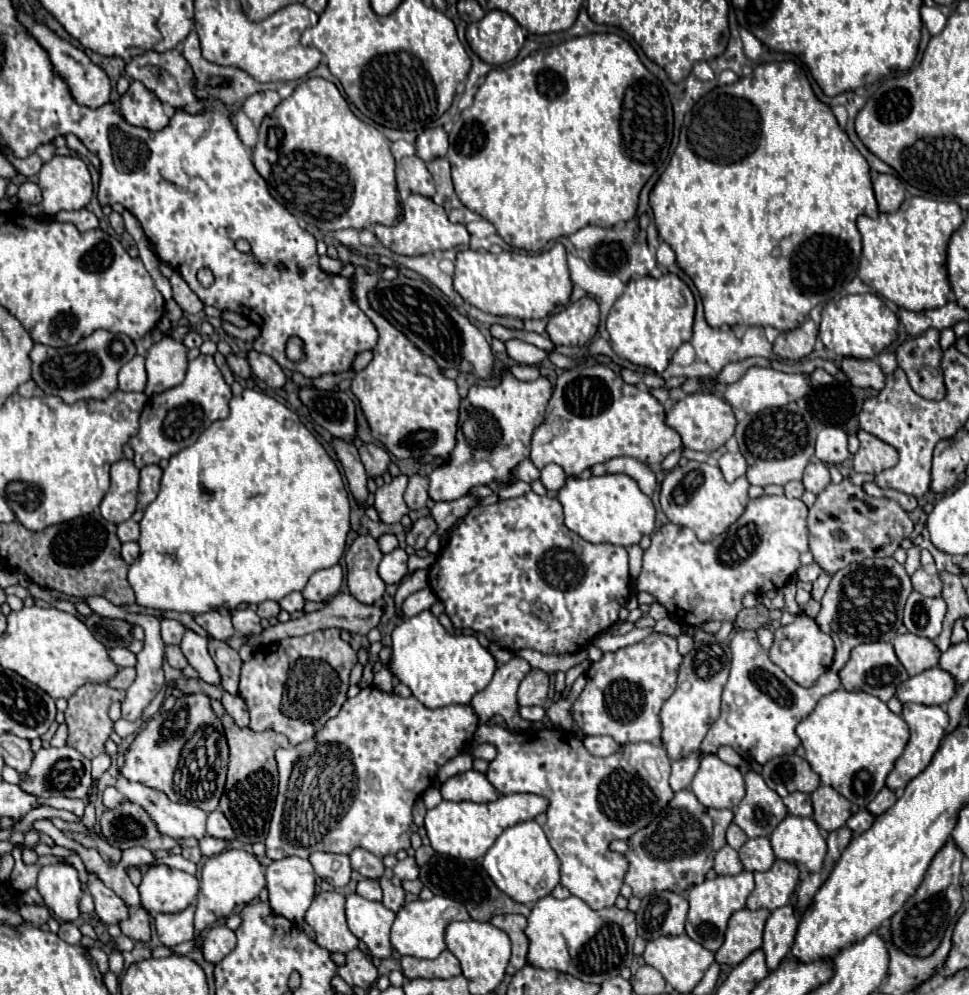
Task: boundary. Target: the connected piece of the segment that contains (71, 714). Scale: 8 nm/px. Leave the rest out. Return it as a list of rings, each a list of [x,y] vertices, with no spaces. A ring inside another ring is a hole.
[[[84,685],[80,687],[70,699],[68,699],[68,709],[64,711],[66,715],[66,725],[70,731],[68,745],[74,747],[78,753],[82,753],[86,759],[94,759],[100,753],[104,753],[104,743],[108,741],[114,723],[108,717],[108,707],[114,701],[122,701],[126,691],[114,689],[110,685]]]

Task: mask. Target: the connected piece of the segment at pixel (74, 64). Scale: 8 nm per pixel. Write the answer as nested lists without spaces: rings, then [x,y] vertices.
[[[14,3],[14,9],[16,9],[16,19],[20,21],[20,25],[42,45],[42,49],[46,49],[46,53],[50,57],[50,63],[52,63],[52,71],[66,81],[72,99],[78,105],[84,105],[84,107],[90,107],[90,109],[98,109],[104,103],[108,103],[108,97],[110,97],[110,79],[106,77],[106,73],[98,65],[94,65],[90,61],[90,57],[82,49],[78,49],[72,43],[68,43],[62,37],[58,37],[44,23],[38,23],[30,13],[26,13],[22,9],[22,3]]]

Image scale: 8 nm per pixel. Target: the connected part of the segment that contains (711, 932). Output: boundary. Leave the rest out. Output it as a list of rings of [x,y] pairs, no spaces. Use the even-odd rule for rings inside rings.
[[[742,871],[738,875],[718,875],[716,879],[706,879],[700,885],[692,885],[688,893],[690,911],[686,917],[686,935],[706,947],[708,951],[716,953],[724,943],[724,933],[728,919],[734,911],[746,907],[746,899],[754,889],[754,879],[750,871]]]

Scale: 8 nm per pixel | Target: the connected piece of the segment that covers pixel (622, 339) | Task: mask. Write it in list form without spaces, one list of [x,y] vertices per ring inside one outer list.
[[[666,273],[658,279],[648,275],[632,279],[626,285],[624,295],[612,305],[606,319],[606,329],[610,333],[612,349],[618,357],[634,365],[642,365],[654,369],[656,373],[662,373],[668,367],[676,349],[682,343],[690,341],[692,321],[694,321],[692,291],[676,275]]]

